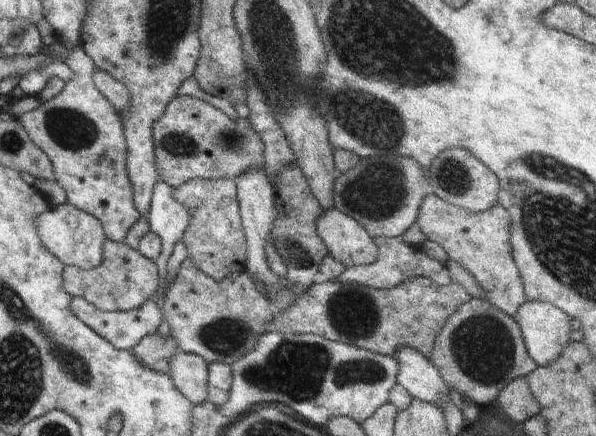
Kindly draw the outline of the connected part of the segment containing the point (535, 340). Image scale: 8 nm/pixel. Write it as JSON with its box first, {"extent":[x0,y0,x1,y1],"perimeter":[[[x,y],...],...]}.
{"extent":[515,300,573,367],"perimeter":[[[531,300],[526,301],[519,307],[519,313],[517,313],[515,320],[520,327],[529,357],[538,366],[547,367],[548,363],[553,363],[555,359],[559,359],[563,347],[571,342],[570,333],[573,331],[570,325],[571,319],[565,311],[551,305],[551,303]]]}

